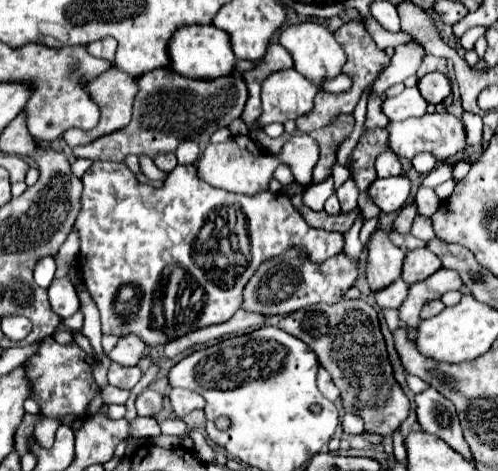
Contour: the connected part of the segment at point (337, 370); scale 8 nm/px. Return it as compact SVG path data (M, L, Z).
M363 299L339 301L333 305L311 305L299 309L279 321L279 329L305 341L319 357L319 363L333 375L341 389L345 411L357 413L365 419L365 431L377 435L391 435L409 415L409 399L393 377L385 341L379 331L377 309Z

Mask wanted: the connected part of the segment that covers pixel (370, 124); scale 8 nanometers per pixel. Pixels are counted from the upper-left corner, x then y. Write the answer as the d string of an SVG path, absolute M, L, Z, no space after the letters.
M371 95L369 103L367 103L367 119L365 119L365 125L363 125L363 131L371 131L371 129L377 129L377 127L385 127L389 123L389 119L383 115L381 111L381 103L377 95Z

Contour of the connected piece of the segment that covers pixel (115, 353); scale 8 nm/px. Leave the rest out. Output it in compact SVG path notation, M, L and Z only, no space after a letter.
M127 335L127 337L123 337L123 339L117 341L117 345L113 347L113 351L109 353L109 359L115 361L115 363L119 363L119 365L123 365L123 367L133 367L141 359L143 349L145 349L145 345L141 341L137 341L135 335L133 337Z

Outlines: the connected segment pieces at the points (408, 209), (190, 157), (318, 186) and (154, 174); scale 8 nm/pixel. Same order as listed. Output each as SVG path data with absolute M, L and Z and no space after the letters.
M407 203L407 205L399 211L397 219L393 221L393 231L401 233L401 235L407 235L407 233L411 231L411 223L413 223L415 217L417 217L417 205L415 205L415 203Z
M183 141L179 143L175 155L180 165L194 164L199 159L199 145L195 141Z
M325 179L321 183L313 183L303 191L303 203L313 211L323 211L327 197L333 195L333 179Z
M139 157L141 161L141 171L149 177L149 179L159 179L159 181L165 181L165 173L161 169L157 169L157 165L153 165L153 161L149 157Z

